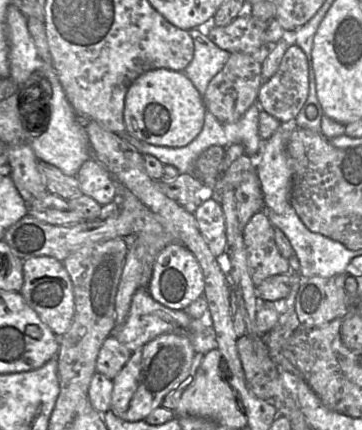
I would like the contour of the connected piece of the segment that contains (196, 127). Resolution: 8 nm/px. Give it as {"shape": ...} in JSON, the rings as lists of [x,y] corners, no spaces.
{"shape":[[[159,68],[136,78],[127,90],[126,131],[137,139],[163,147],[185,147],[202,131],[206,107],[202,96],[183,71]]]}

